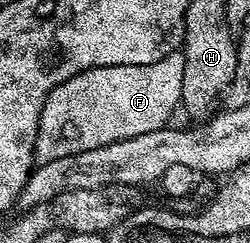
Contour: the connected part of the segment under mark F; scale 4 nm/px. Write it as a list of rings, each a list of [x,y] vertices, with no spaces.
[[[182,50],[172,51],[162,61],[148,65],[123,65],[93,67],[63,81],[47,97],[39,117],[37,144],[33,157],[37,163],[55,161],[58,157],[71,157],[75,153],[87,153],[87,149],[101,148],[115,141],[142,136],[166,126],[173,111],[180,106],[183,70],[186,59]]]

